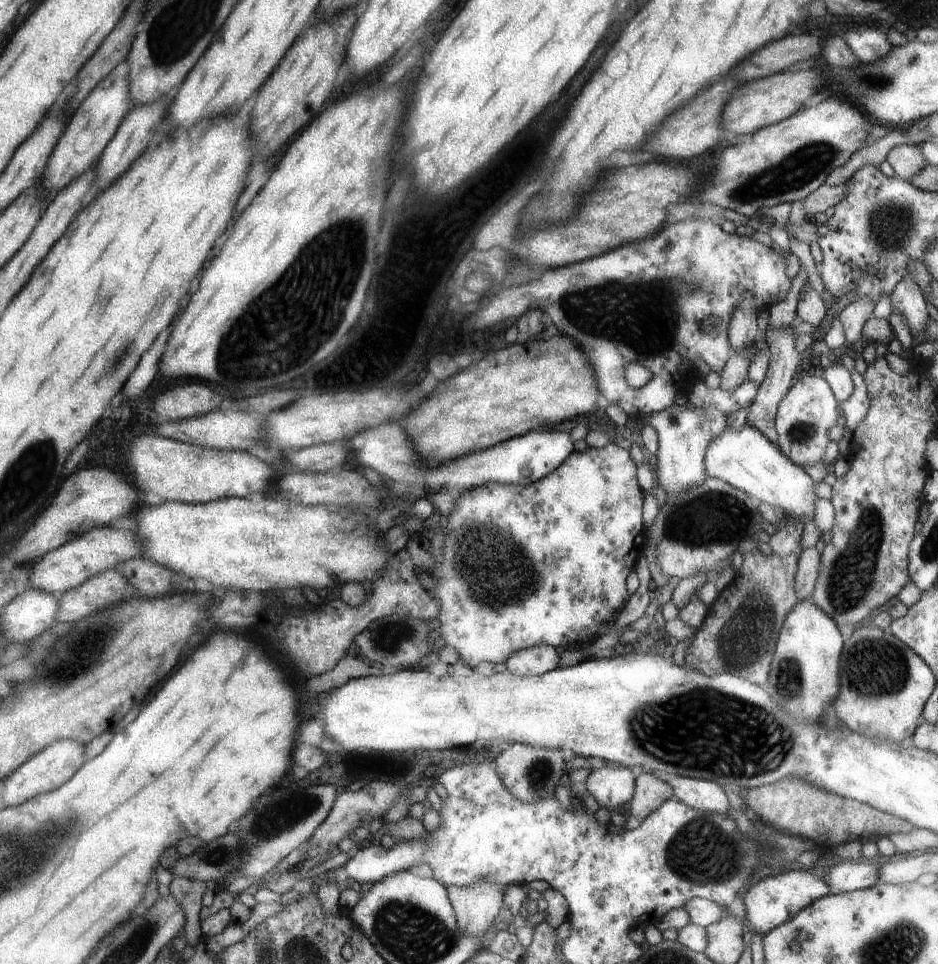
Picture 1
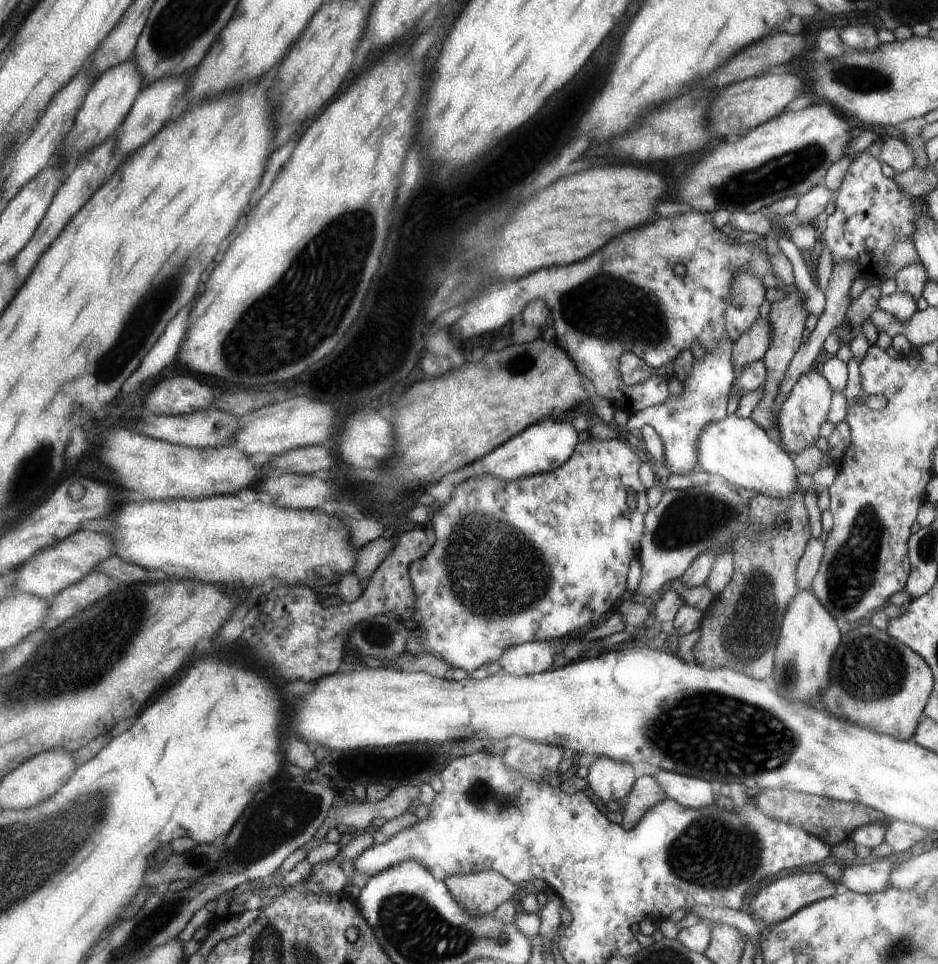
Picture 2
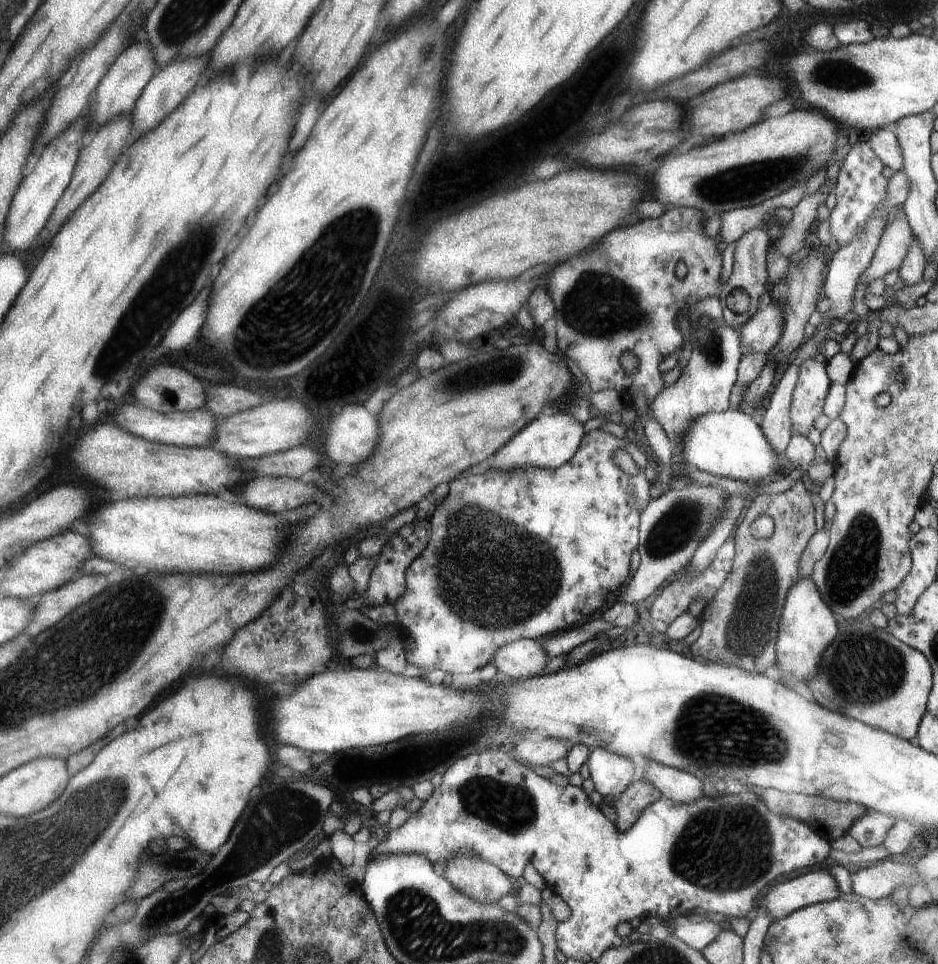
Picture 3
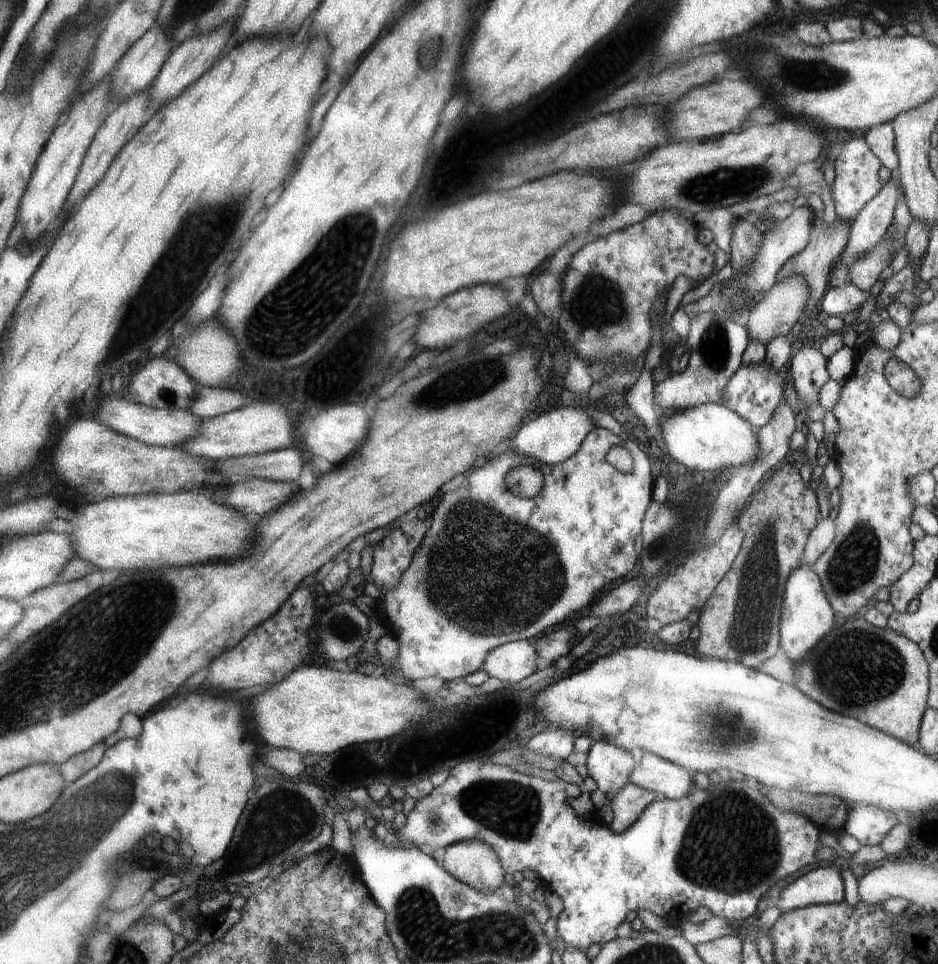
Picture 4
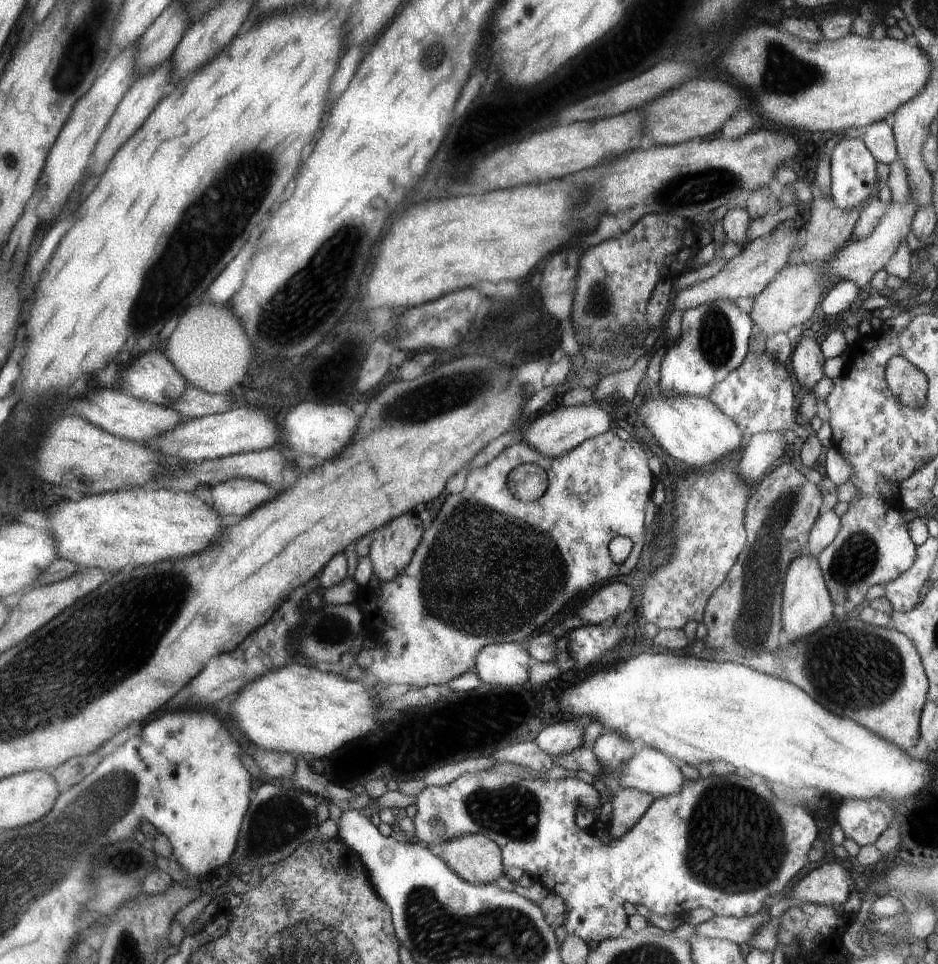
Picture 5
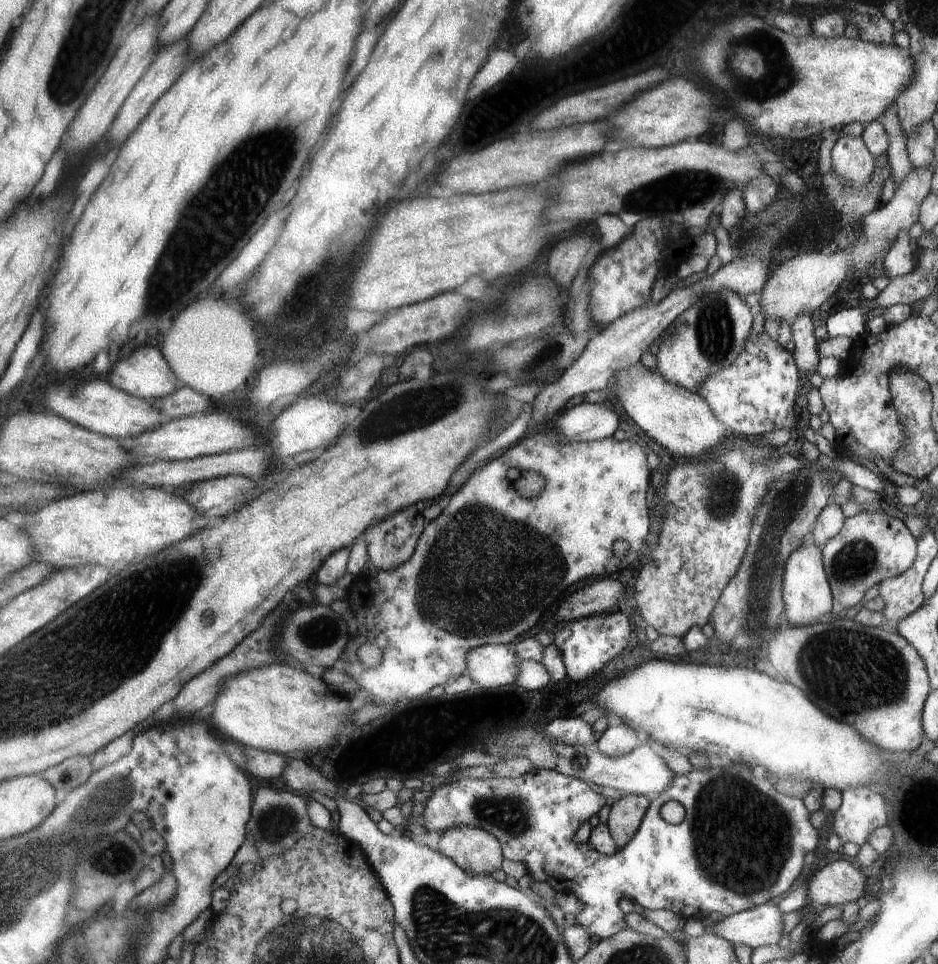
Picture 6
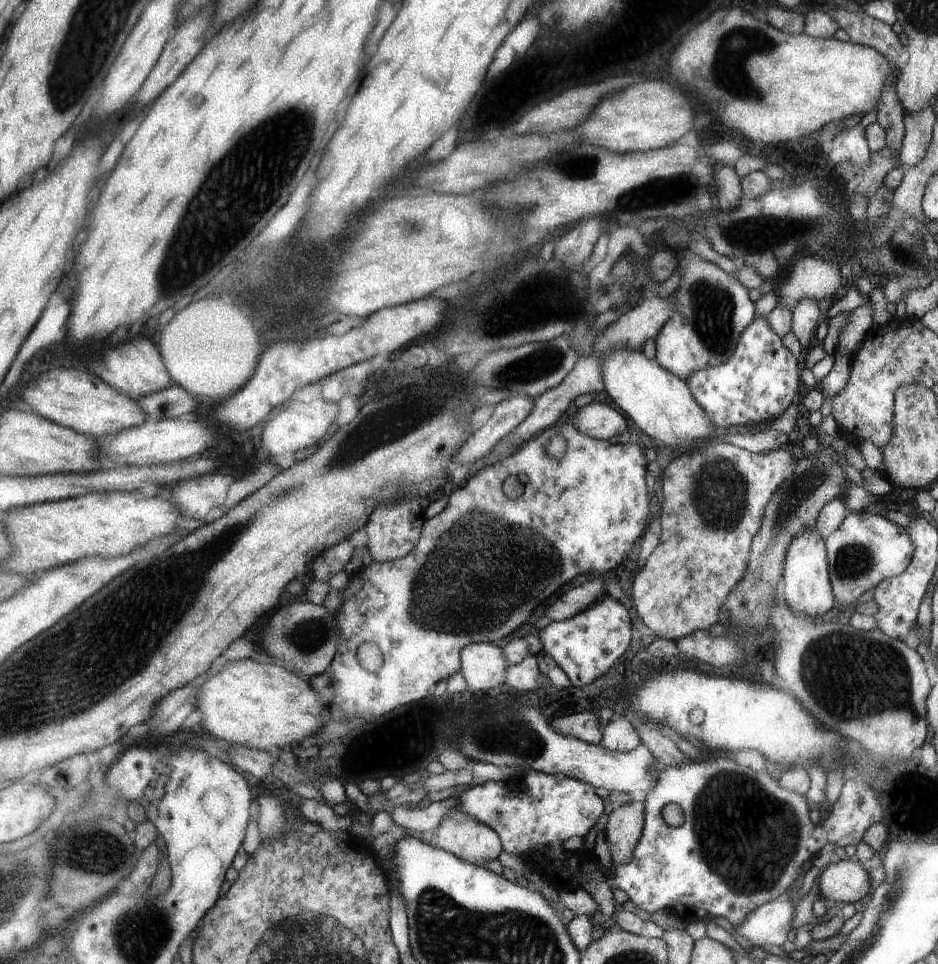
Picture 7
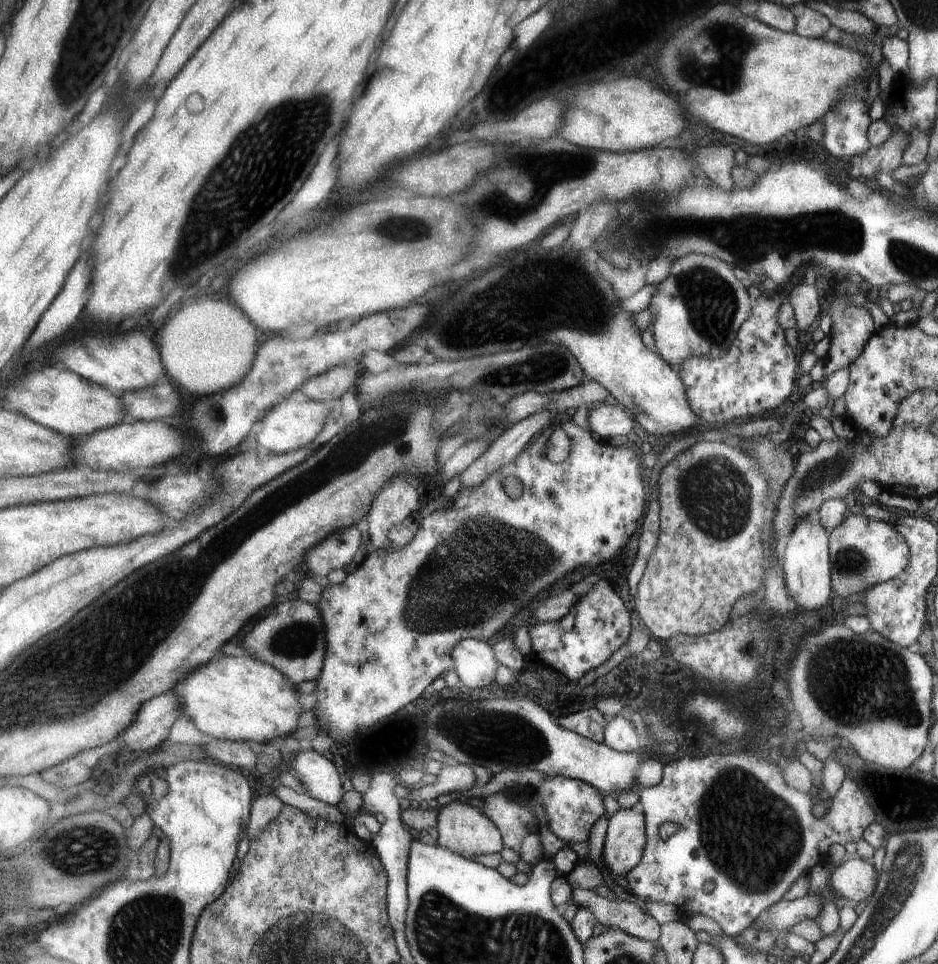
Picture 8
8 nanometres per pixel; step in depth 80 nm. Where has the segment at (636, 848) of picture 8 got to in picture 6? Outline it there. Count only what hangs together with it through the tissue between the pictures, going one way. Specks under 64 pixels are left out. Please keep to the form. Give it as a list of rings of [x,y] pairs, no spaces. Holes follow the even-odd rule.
[[[622,795],[615,803],[609,803],[606,822],[615,850],[625,848],[625,844],[636,834],[643,822],[645,812],[651,806],[651,799],[642,795]]]

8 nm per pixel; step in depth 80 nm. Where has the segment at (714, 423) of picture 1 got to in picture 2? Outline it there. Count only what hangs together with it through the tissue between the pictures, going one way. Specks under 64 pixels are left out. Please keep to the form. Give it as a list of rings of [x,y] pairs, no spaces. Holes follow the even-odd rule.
[[[725,334],[717,346],[717,353],[707,350],[702,358],[693,358],[692,368],[687,377],[681,381],[682,392],[679,396],[669,394],[665,403],[655,404],[645,408],[644,411],[631,413],[628,416],[626,429],[641,429],[649,425],[655,429],[663,442],[663,467],[668,474],[683,474],[696,470],[697,466],[697,440],[700,439],[701,428],[709,420],[721,420],[726,416],[728,395],[736,378],[736,362],[733,357],[733,340]]]

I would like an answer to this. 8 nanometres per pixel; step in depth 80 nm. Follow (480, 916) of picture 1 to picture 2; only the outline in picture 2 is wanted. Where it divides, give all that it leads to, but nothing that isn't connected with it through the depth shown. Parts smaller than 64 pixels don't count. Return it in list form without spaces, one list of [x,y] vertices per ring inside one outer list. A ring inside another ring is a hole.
[[[497,870],[447,875],[444,882],[453,892],[453,896],[457,896],[461,906],[475,916],[493,914],[501,903],[511,900],[513,893],[519,888],[503,878]]]

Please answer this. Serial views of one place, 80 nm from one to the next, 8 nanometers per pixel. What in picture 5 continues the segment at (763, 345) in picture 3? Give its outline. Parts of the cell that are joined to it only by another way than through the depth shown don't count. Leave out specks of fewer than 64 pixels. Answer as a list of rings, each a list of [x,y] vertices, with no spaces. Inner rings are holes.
[[[908,190],[907,201],[903,205],[892,202],[889,211],[877,222],[868,236],[842,247],[823,265],[785,264],[784,268],[764,287],[764,290],[754,297],[752,310],[748,316],[755,332],[767,338],[776,333],[788,333],[790,328],[807,321],[813,315],[813,310],[822,296],[837,280],[853,282],[864,292],[876,272],[884,269],[899,244],[906,240],[916,210]]]

